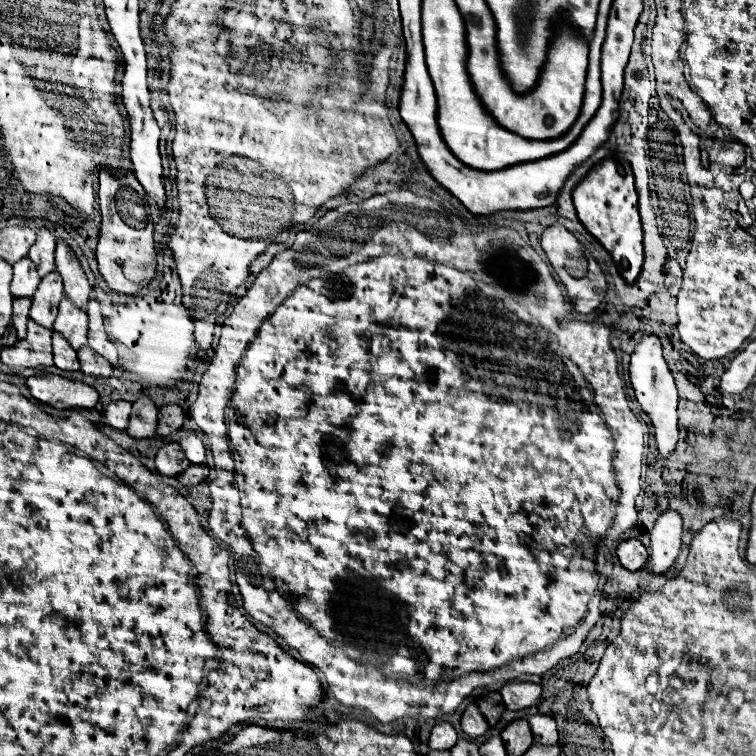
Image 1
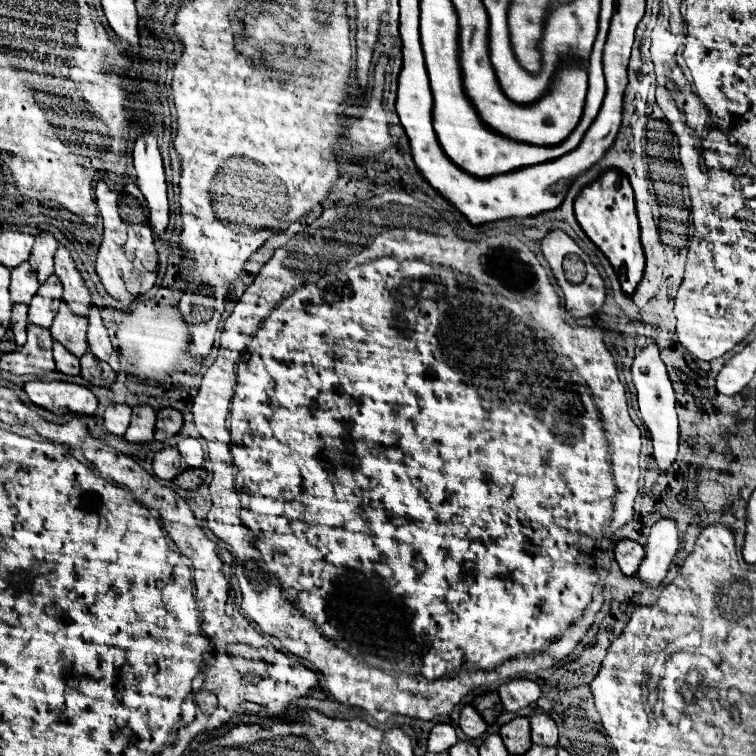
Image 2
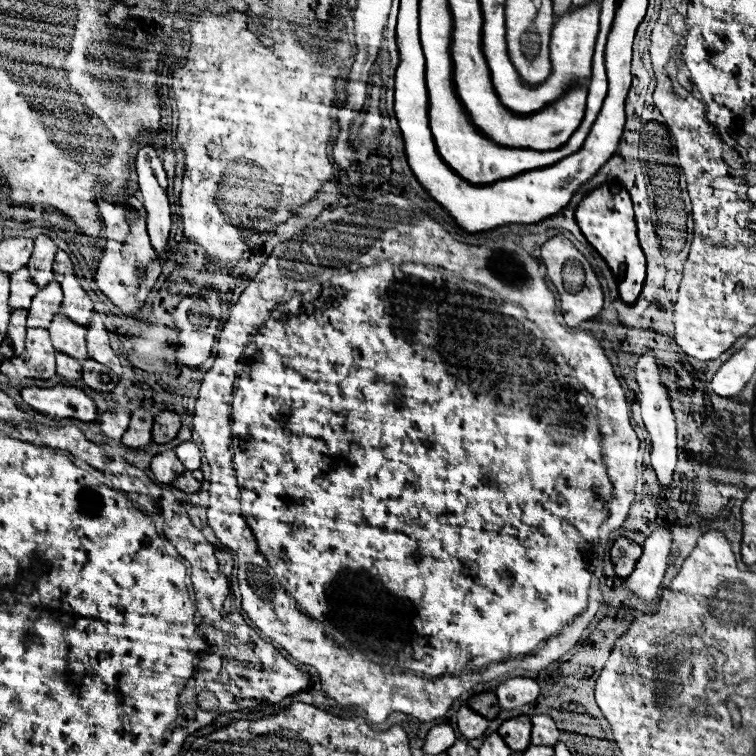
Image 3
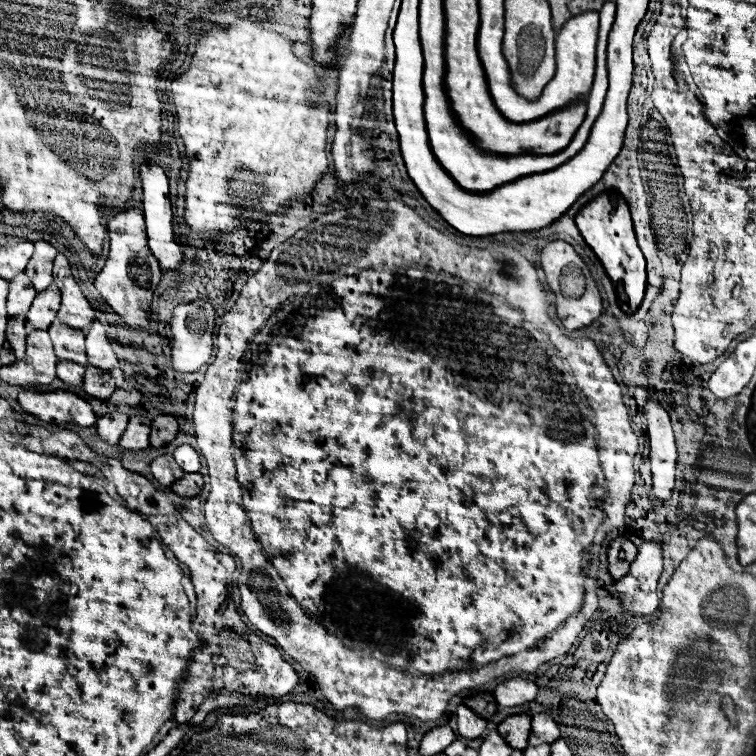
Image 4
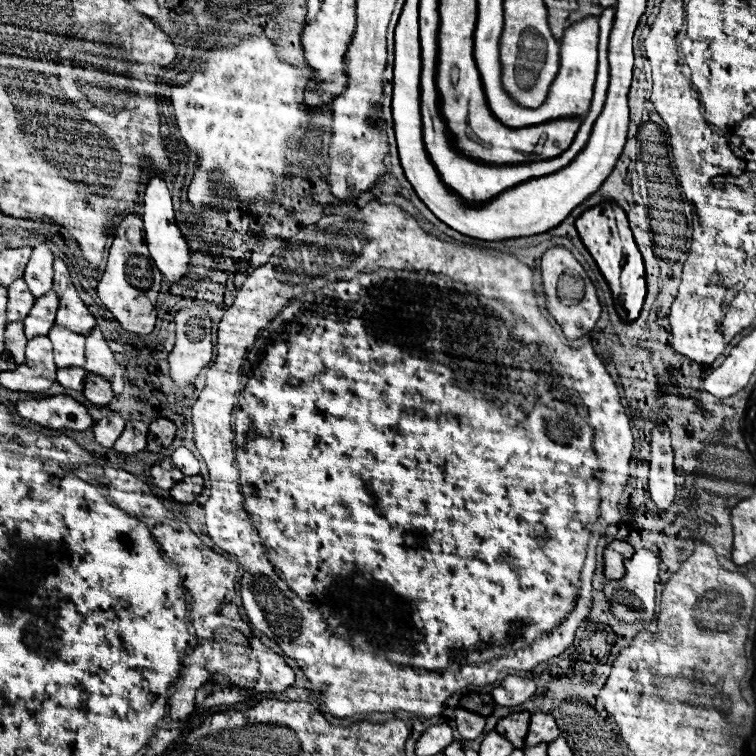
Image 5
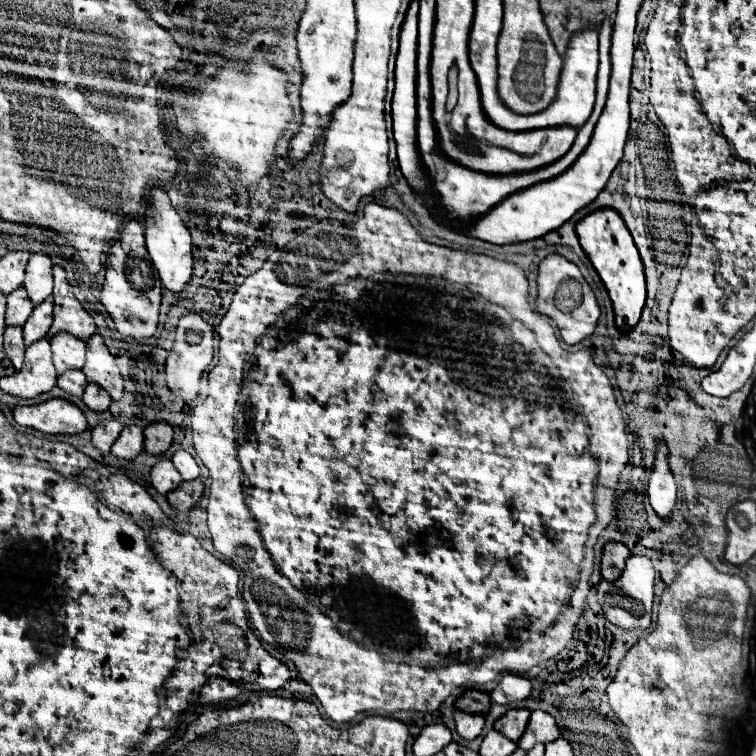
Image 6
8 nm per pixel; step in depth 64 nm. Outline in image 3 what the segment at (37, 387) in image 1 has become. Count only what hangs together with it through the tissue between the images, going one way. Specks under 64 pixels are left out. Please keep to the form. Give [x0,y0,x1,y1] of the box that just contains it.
[22,386,96,422]

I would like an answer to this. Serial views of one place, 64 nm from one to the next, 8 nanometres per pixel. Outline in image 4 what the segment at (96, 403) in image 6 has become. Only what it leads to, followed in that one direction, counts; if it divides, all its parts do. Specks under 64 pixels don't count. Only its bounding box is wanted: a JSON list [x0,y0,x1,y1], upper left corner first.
[84,364,116,400]

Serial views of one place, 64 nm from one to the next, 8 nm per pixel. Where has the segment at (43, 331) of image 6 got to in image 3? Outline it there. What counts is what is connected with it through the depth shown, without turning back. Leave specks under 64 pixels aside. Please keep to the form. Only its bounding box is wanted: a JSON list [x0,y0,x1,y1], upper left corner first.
[28,282,62,328]

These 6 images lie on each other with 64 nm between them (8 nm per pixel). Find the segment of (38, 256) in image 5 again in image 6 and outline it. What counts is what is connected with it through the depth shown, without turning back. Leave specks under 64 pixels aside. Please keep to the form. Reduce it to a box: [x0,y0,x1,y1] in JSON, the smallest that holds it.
[24,252,52,304]

